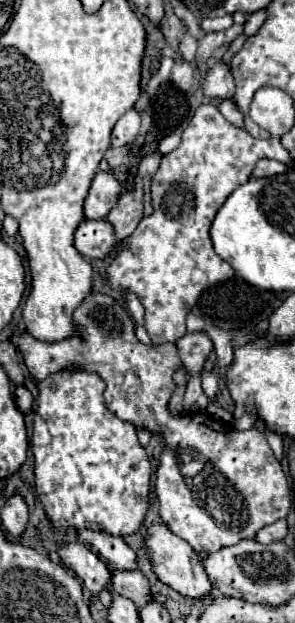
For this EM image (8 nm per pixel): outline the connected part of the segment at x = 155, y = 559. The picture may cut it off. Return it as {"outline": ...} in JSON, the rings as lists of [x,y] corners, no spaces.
{"outline":[[[150,525],[148,537],[146,537],[146,551],[152,561],[154,573],[158,579],[166,585],[170,585],[174,591],[178,591],[184,597],[190,599],[204,599],[212,591],[212,583],[204,571],[202,557],[180,537],[176,537],[166,525]]]}

